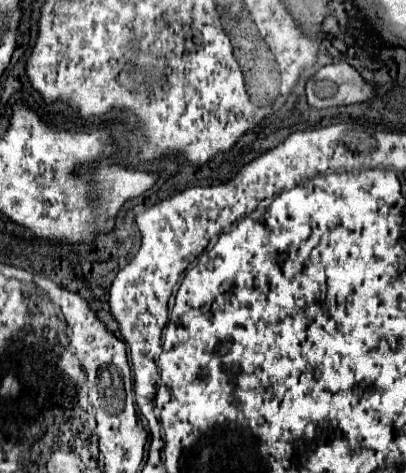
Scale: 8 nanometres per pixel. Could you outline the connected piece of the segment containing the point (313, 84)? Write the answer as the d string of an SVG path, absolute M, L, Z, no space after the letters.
M346 62L322 66L306 82L306 100L310 108L358 104L372 98L374 88Z

